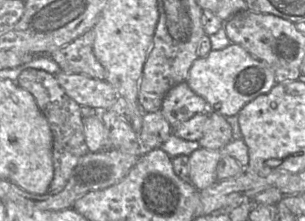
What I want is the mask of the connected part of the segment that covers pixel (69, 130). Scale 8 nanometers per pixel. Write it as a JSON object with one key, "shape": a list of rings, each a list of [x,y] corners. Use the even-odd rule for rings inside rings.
{"shape":[[[28,69],[21,72],[17,79],[20,87],[31,93],[38,108],[47,119],[52,135],[52,160],[54,176],[48,193],[57,194],[65,187],[73,169],[81,157],[89,151],[85,136],[81,106],[70,98],[58,84],[56,76],[38,69]]]}

